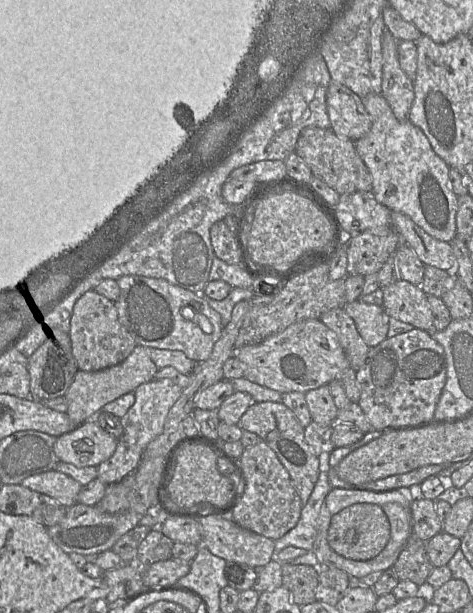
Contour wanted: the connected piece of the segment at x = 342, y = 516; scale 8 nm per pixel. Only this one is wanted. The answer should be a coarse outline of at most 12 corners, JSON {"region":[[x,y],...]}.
{"region":[[356,503],[332,515],[328,543],[355,561],[390,539],[380,505]]}

